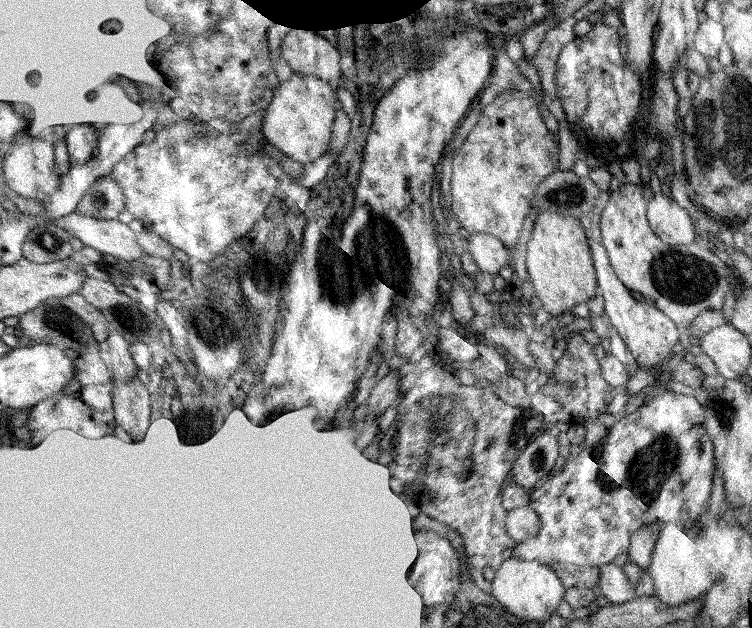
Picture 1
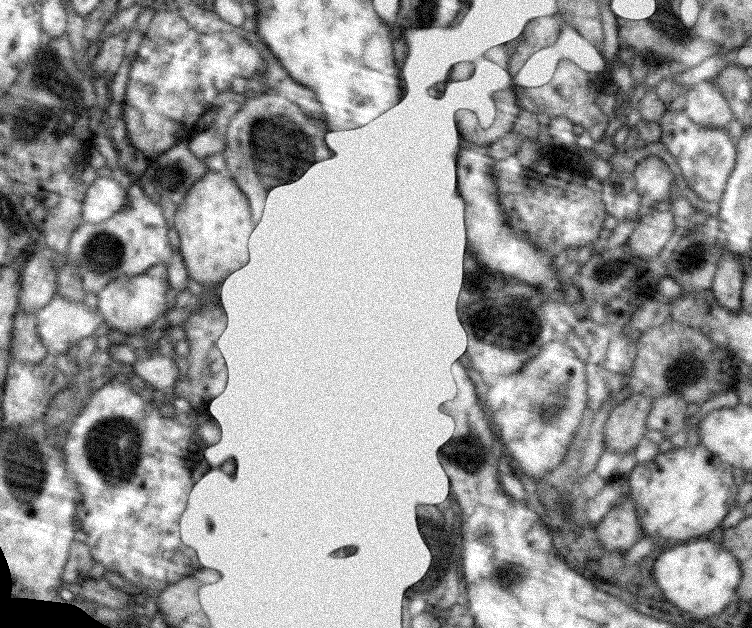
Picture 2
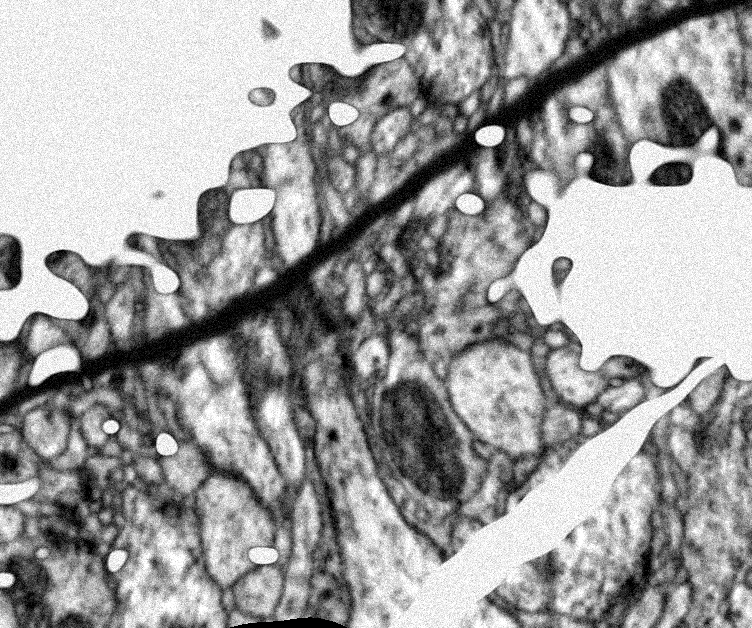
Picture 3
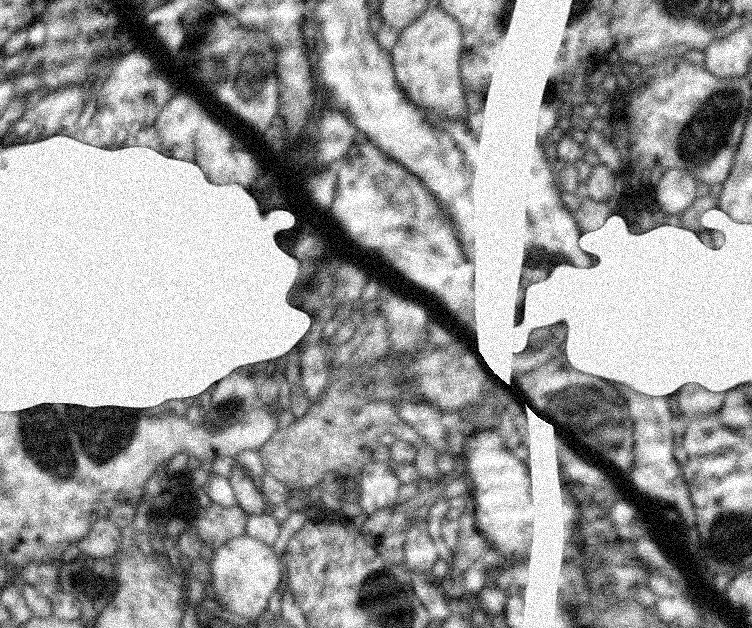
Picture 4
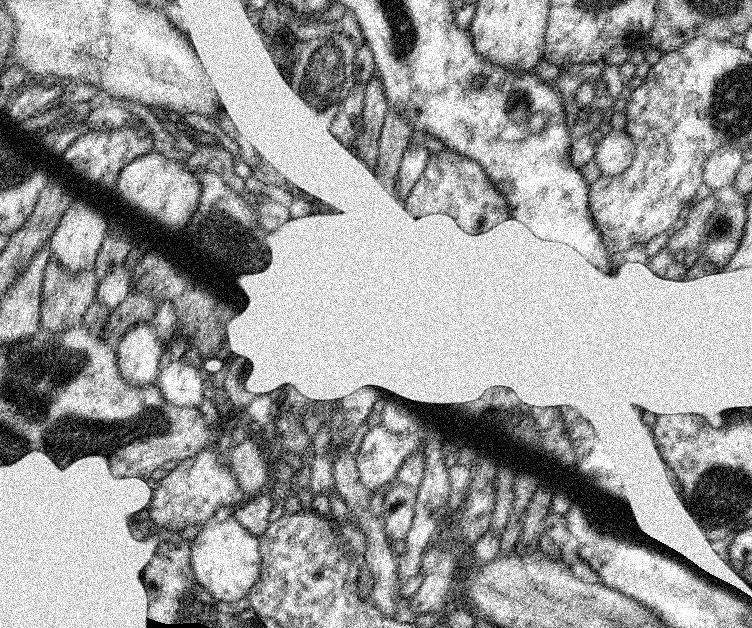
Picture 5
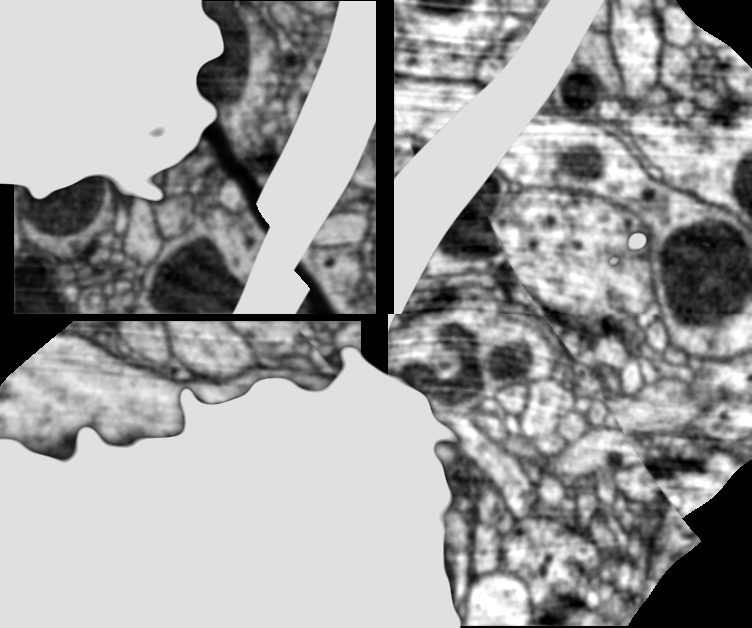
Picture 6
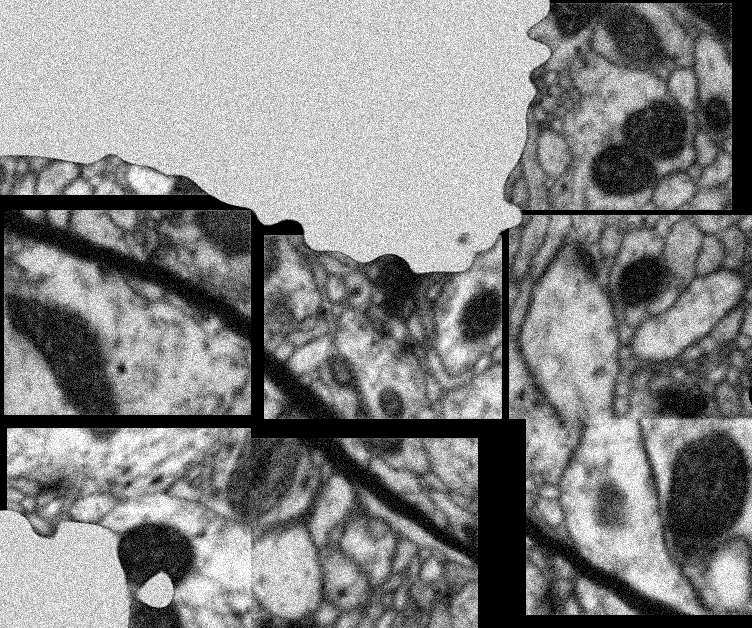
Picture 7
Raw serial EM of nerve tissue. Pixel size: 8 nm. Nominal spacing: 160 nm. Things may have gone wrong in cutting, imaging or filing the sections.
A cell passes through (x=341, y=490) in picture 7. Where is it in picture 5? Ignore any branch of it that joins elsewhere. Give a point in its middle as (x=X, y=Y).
(x=255, y=514)

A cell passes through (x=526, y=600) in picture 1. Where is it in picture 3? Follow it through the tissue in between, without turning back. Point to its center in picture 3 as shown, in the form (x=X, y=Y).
(x=538, y=27)

